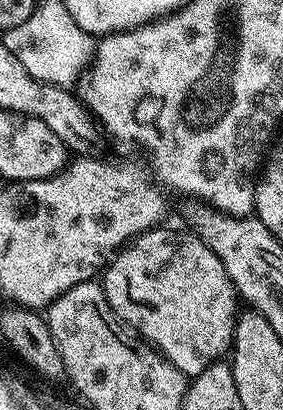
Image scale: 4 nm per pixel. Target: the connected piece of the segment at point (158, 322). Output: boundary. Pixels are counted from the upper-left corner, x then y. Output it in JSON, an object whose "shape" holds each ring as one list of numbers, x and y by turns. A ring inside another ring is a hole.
{"shape":[[161,230,144,231,109,260,103,271,105,300,109,303,109,311,130,332,138,331,145,338,142,340,160,351,169,364,179,369,182,375,192,377,203,373,203,369,218,362,224,356,221,354,232,348,239,296,227,277,227,269,223,269,223,261,219,261,196,234]]}

